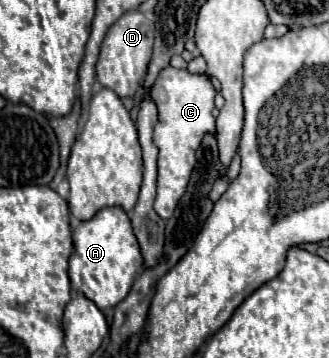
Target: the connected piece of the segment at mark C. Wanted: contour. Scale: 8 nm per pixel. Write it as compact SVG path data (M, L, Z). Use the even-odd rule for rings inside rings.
M167 66L149 88L149 96L159 112L153 130L153 142L159 148L155 212L163 220L169 220L179 198L185 194L191 168L195 166L195 152L203 136L215 134L215 118L211 114L215 106L215 88L207 74L191 74L189 70L177 70L173 66Z

